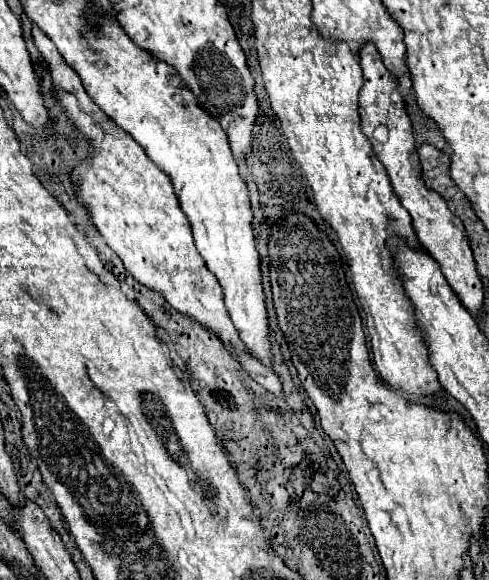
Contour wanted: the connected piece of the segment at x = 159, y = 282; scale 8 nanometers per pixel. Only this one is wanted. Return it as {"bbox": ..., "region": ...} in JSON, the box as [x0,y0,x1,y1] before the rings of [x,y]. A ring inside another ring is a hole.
{"bbox":[33,25,247,353],"region":[[[33,25],[33,41],[51,67],[55,97],[67,109],[77,129],[83,131],[95,147],[89,159],[79,163],[71,175],[77,195],[85,201],[91,221],[105,243],[121,257],[125,269],[135,277],[135,281],[155,293],[161,293],[177,313],[191,317],[215,333],[223,343],[235,347],[237,353],[247,351],[223,305],[221,285],[207,269],[193,243],[191,223],[179,207],[179,199],[169,183],[171,179],[153,161],[149,161],[143,147],[137,145],[127,131],[115,125],[103,109],[91,101],[77,73],[69,69],[63,57],[59,57],[53,41],[47,41],[37,25]]]}

